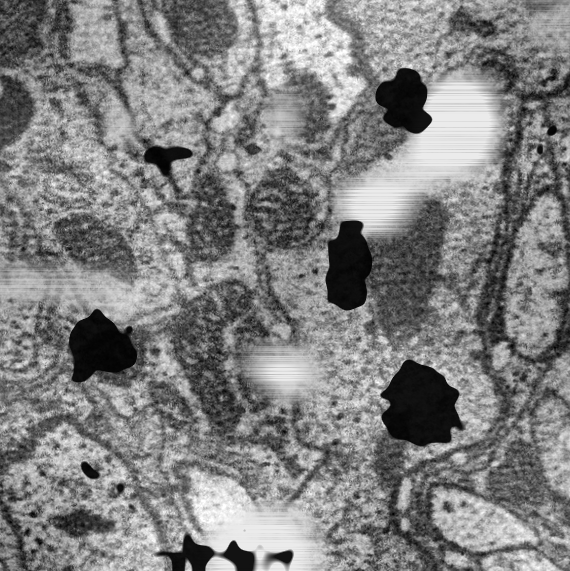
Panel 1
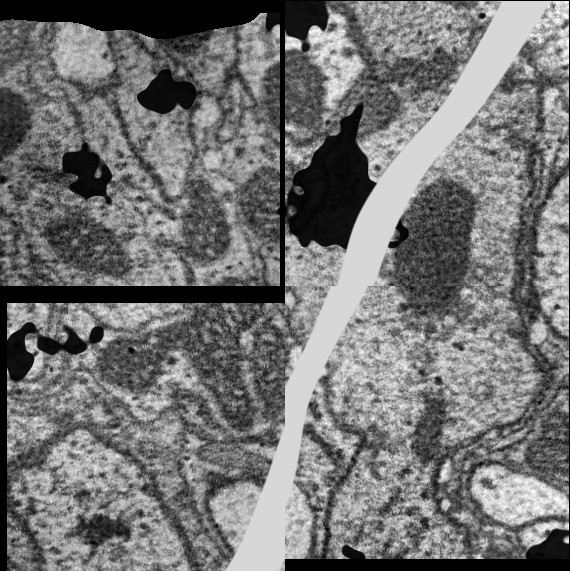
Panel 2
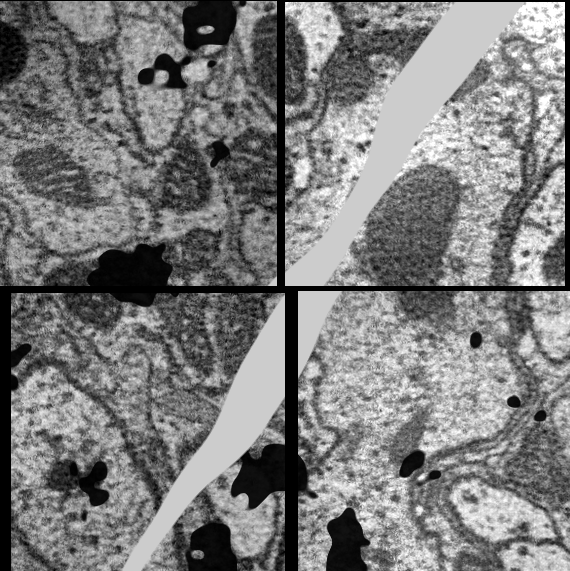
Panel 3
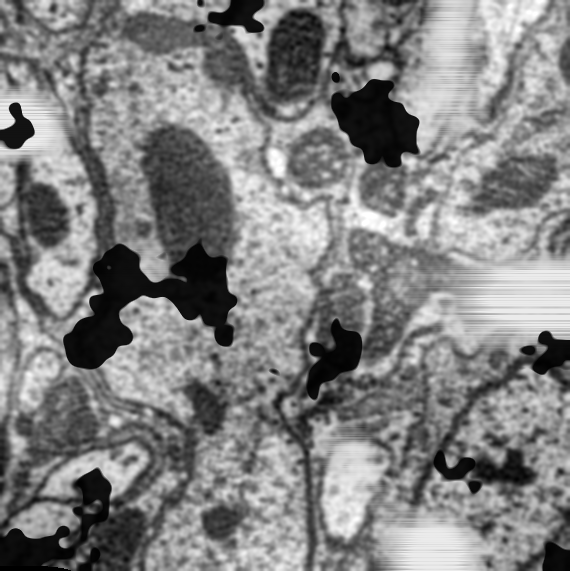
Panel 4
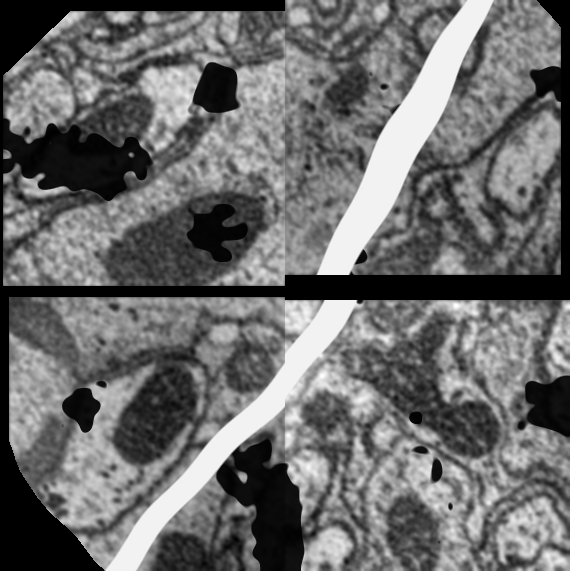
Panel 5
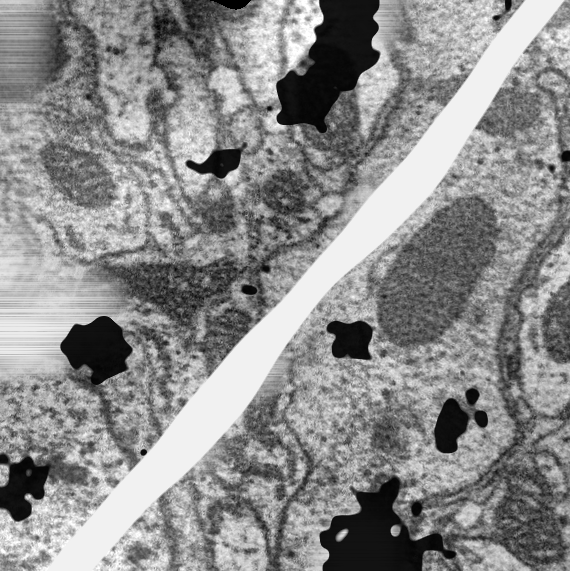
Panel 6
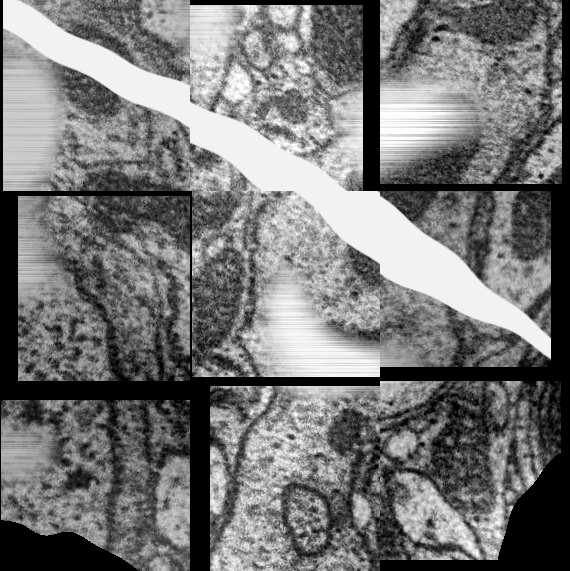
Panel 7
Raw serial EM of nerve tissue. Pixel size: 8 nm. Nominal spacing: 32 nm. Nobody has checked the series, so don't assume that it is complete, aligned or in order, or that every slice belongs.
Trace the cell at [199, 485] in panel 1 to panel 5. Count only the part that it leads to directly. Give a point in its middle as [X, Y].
[521, 164]

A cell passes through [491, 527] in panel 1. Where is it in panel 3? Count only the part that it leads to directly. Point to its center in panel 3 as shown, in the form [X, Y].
[495, 515]

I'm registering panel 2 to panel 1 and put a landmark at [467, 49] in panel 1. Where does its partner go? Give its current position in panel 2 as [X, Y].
[456, 23]

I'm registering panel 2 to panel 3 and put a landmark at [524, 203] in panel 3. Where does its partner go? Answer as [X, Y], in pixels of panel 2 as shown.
[537, 204]

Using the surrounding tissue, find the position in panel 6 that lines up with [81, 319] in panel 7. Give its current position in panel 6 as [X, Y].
[77, 396]

